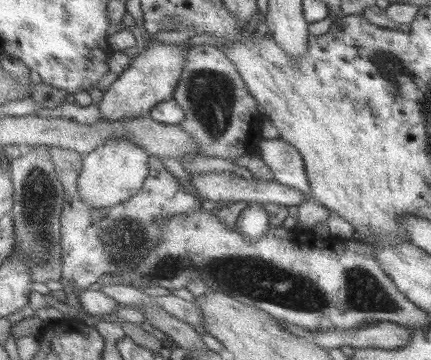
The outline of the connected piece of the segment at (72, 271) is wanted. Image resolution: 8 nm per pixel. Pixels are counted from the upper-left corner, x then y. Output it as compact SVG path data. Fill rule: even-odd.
M48 147L59 180L66 190L66 206L62 215L63 276L62 286L88 289L108 273L138 269L147 254L159 244L163 222L179 215L201 210L201 200L183 189L161 159L151 156L151 174L138 195L111 208L88 207L80 197L79 179L84 165L83 155L74 150Z

